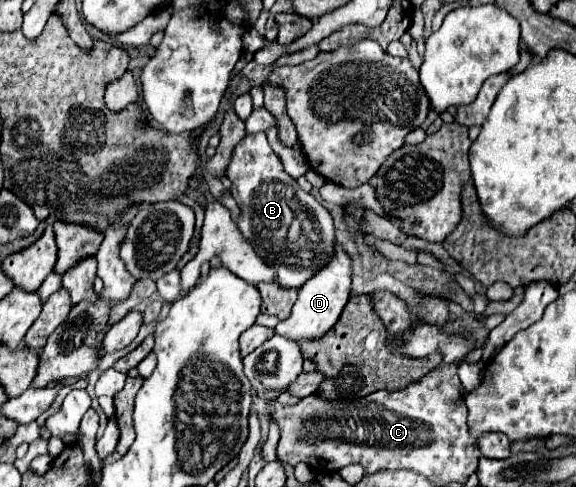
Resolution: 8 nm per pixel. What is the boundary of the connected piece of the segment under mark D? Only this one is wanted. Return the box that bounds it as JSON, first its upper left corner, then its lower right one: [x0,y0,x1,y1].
[274,245,352,341]

